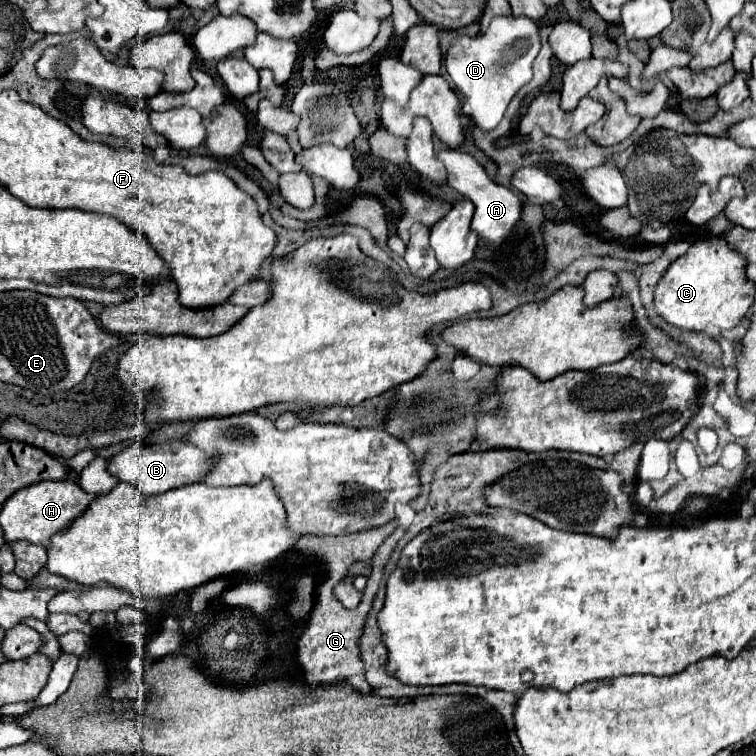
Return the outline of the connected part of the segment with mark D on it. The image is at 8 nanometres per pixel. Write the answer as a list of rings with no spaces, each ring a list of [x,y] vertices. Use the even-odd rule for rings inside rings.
[[[496,17],[486,33],[476,37],[460,35],[446,53],[446,71],[462,95],[462,113],[484,131],[492,131],[504,117],[510,99],[532,79],[532,61],[540,51],[536,21],[528,17]]]

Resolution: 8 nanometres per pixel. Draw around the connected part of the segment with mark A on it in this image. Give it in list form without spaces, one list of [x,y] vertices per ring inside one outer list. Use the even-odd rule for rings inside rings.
[[[446,149],[438,153],[438,159],[446,165],[448,171],[448,185],[452,189],[456,189],[462,197],[468,197],[476,211],[474,211],[474,219],[472,219],[472,231],[476,231],[480,237],[484,237],[486,241],[490,241],[492,245],[502,245],[506,241],[506,237],[512,233],[514,225],[520,221],[522,215],[522,197],[516,191],[508,191],[508,187],[502,187],[498,183],[494,183],[482,165],[478,165],[478,161],[468,155],[462,153],[460,149]]]

